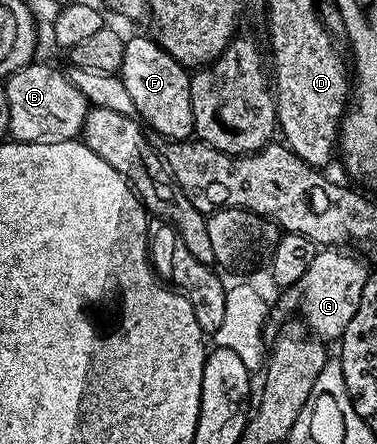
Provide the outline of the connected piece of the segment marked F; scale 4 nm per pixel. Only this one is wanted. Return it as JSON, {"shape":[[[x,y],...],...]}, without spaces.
{"shape":[[[150,35],[135,36],[124,43],[118,75],[125,90],[129,90],[129,98],[133,98],[133,106],[137,106],[139,120],[147,128],[157,130],[168,140],[186,140],[194,133],[188,69],[176,62]]]}

